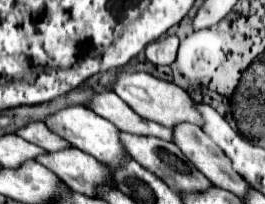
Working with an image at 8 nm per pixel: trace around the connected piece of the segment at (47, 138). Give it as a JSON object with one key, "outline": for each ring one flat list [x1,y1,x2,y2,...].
{"outline":[[30,122,30,124,26,124,26,128,20,128,16,134,22,136,24,140,28,140,28,142,32,142,32,144,48,150,48,152,62,150,62,148,70,146,66,140,62,140,62,138,56,136,56,134,52,134,52,132,46,128,44,122]]}

